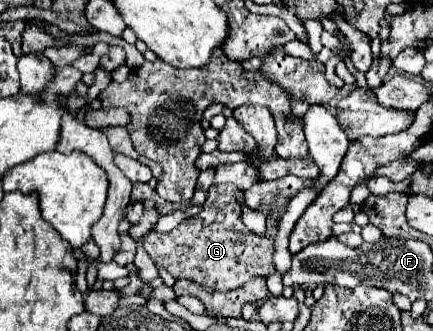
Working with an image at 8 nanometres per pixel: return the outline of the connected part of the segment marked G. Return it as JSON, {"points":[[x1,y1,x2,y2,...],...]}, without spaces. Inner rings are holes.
{"points":[[212,185,208,199,198,215,184,219,170,233,150,231,142,239,142,245,150,259,158,267,164,267,168,273,172,273,174,279,194,281,208,291,232,291,256,277,270,277,272,273,276,273,272,259,274,237,282,215,288,211,288,205,280,207,276,193,268,193,264,197,260,211,266,215,266,235,260,237,242,223,242,205,234,197,234,191,242,189,224,191,218,185]]}

